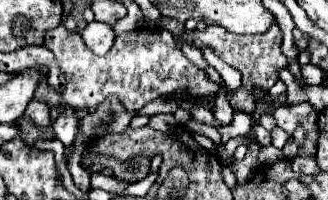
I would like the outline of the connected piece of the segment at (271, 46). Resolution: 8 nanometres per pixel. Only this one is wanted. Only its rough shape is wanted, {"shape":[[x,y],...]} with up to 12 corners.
{"shape":[[276,21],[262,35],[224,27],[186,31],[182,39],[212,51],[242,73],[232,107],[254,113],[256,89],[268,95],[282,55]]}

